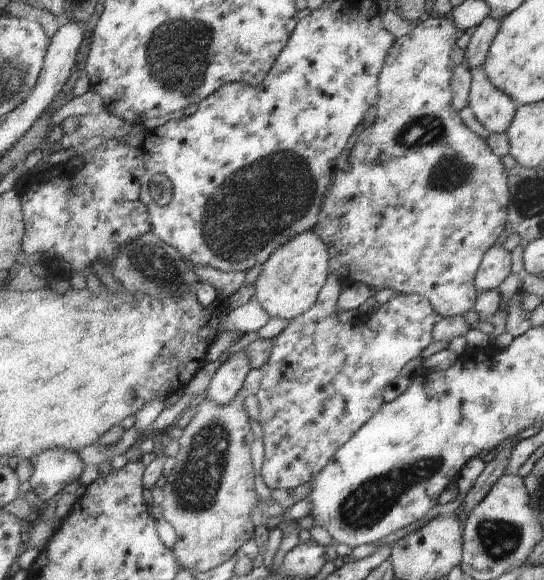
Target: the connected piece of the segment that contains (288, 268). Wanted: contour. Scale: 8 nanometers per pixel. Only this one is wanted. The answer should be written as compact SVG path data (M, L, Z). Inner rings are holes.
M314 230L299 234L273 252L265 262L255 283L254 299L269 316L292 321L315 306L321 290L327 284L330 264L328 245Z

